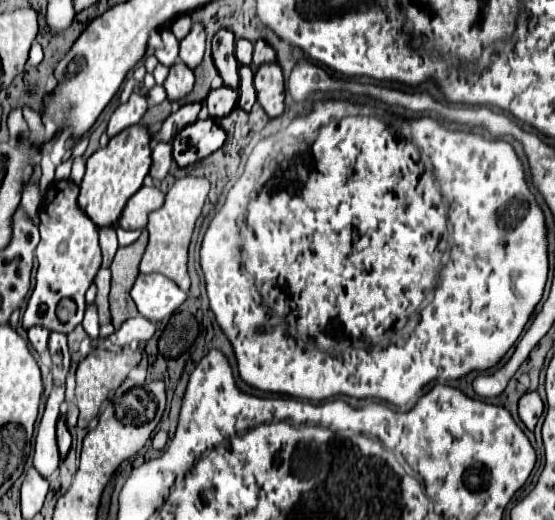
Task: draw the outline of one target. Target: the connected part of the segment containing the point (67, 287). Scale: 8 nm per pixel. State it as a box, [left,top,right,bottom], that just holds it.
[28,180,100,314]

